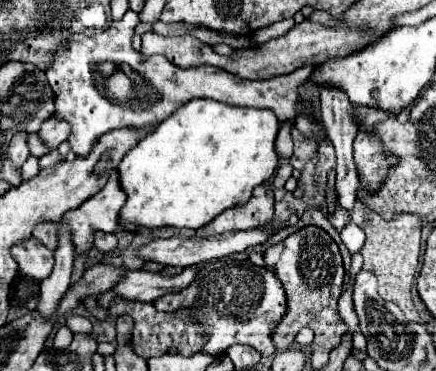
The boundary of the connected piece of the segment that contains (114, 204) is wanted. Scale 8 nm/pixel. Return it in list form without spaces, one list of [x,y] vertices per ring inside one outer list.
[[[110,154],[102,156],[102,160],[98,162],[96,166],[96,174],[102,176],[108,172],[108,180],[104,184],[104,188],[94,194],[92,198],[88,198],[86,202],[82,202],[78,208],[66,212],[64,220],[70,224],[70,232],[74,236],[74,246],[76,246],[76,252],[86,252],[92,248],[92,236],[96,230],[102,230],[102,232],[116,232],[118,230],[118,216],[120,216],[120,210],[122,210],[122,204],[126,204],[126,192],[122,190],[120,186],[120,176],[118,176],[118,170],[116,168],[110,168],[106,170],[110,162]]]

